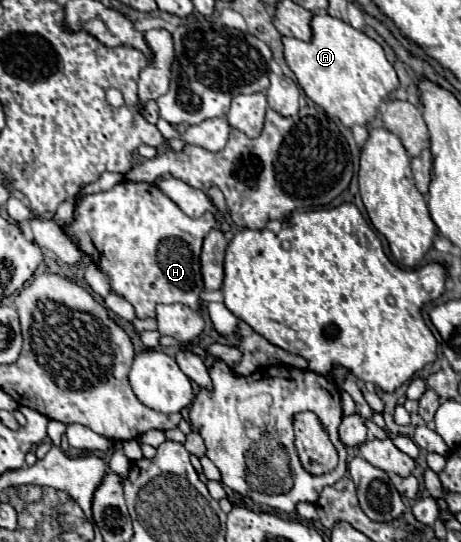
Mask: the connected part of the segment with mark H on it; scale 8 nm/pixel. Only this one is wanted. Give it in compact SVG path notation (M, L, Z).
M121 181L109 191L85 195L79 201L69 237L79 239L81 251L111 277L111 289L129 299L137 317L143 319L155 317L157 303L183 303L199 309L201 243L213 227L217 221L211 213L199 219L187 217L153 183Z

